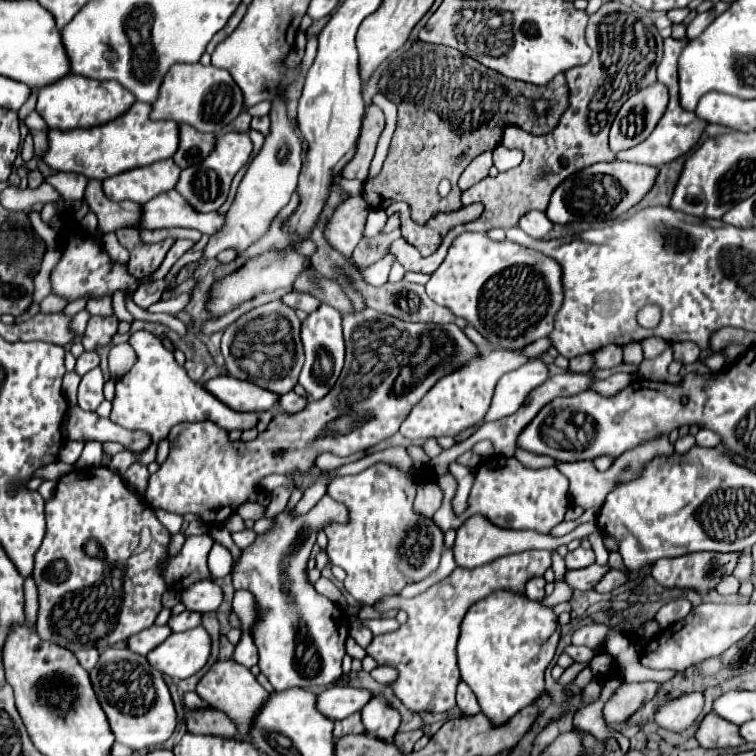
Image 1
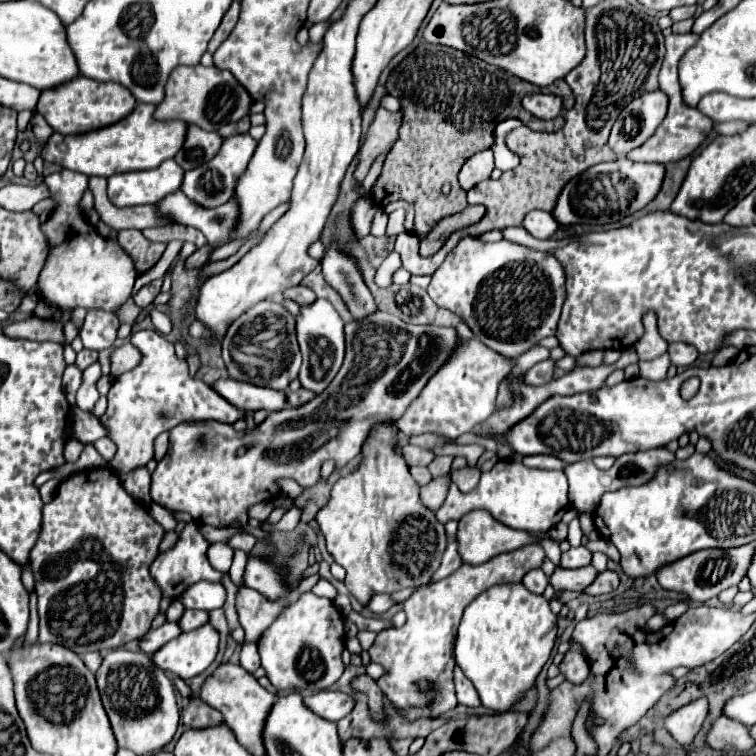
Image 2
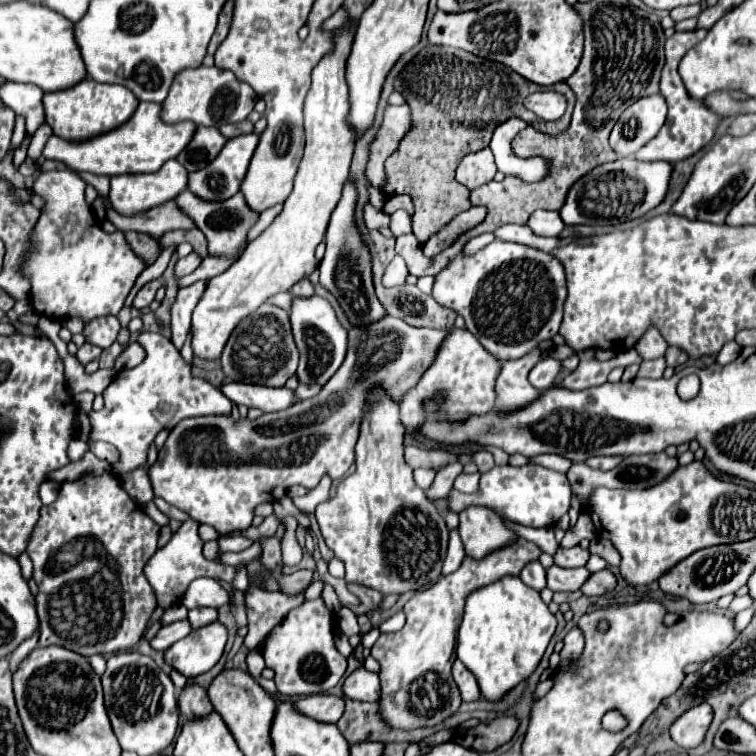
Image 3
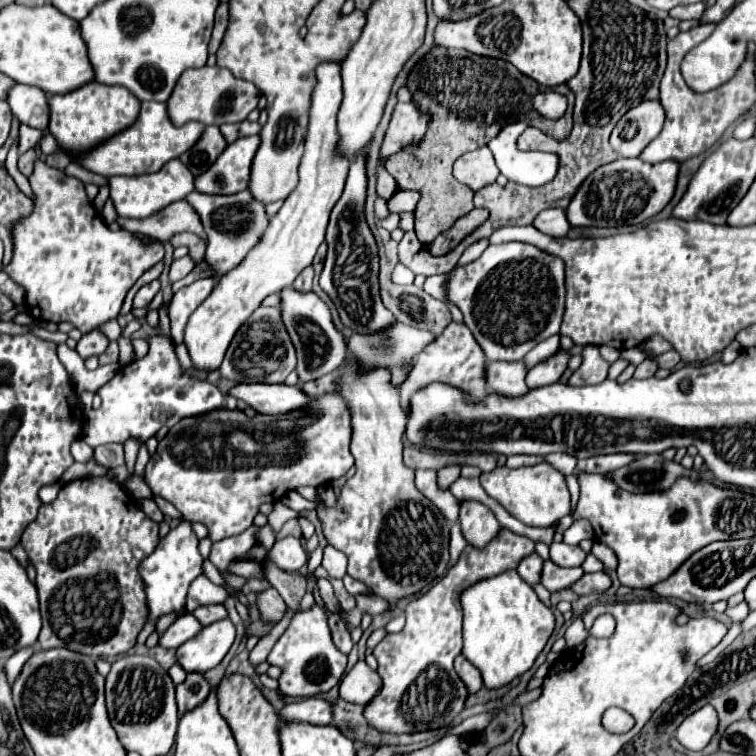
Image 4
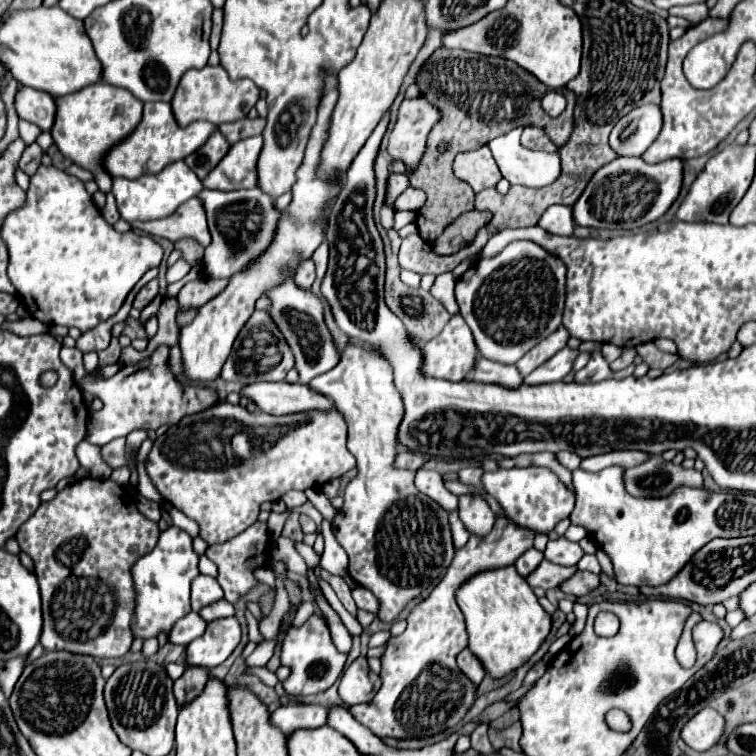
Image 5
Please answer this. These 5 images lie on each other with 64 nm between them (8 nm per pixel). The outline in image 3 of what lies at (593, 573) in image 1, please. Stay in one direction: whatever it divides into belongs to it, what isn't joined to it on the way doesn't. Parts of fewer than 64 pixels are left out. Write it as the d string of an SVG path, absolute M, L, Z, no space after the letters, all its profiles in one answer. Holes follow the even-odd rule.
M552 566L546 570L548 576L548 588L556 590L580 590L582 584L588 580L590 572L586 568L560 568Z

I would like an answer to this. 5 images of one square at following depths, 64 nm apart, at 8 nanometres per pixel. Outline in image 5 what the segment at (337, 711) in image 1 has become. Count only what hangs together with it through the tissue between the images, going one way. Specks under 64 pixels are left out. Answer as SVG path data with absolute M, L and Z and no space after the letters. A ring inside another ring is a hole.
M288 704L272 712L272 724L276 724L286 736L298 728L320 728L326 724L328 710L320 704Z

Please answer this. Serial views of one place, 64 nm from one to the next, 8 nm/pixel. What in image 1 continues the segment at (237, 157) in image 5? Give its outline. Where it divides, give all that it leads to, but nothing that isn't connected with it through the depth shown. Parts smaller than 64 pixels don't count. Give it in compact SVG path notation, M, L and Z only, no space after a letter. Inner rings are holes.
M238 132L218 134L210 156L204 158L200 164L192 164L182 170L180 180L176 184L176 192L180 192L184 200L198 212L216 212L226 202L232 178L248 162L250 154L252 154L252 140L248 134L238 134Z

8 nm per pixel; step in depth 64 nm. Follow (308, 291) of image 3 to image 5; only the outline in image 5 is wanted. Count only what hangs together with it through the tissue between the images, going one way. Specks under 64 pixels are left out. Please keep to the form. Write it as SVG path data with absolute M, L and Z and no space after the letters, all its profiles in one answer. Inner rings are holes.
M304 260L304 262L300 264L300 268L298 268L296 276L294 276L294 282L296 282L300 288L304 288L304 290L310 290L310 286L312 286L314 278L316 278L314 262L312 262L312 260Z

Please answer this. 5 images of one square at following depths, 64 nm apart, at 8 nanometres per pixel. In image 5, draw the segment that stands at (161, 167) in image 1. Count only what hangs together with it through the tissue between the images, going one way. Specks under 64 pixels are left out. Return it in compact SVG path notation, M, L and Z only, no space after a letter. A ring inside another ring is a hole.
M182 160L180 162L174 162L174 164L168 164L168 168L164 168L158 174L148 174L148 176L136 178L136 180L128 180L128 178L114 178L112 180L112 194L116 198L118 212L120 212L120 216L126 222L166 218L182 202L194 198L200 190L202 190L200 178Z

